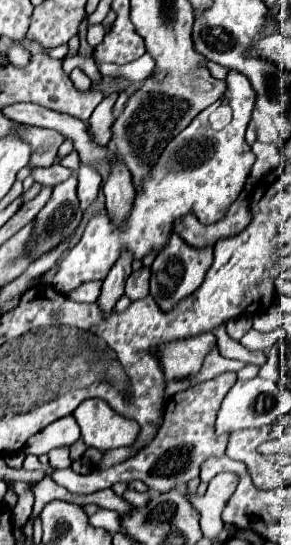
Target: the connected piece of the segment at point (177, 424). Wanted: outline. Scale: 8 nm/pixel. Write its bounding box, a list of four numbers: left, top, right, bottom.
[53,372,237,494]

